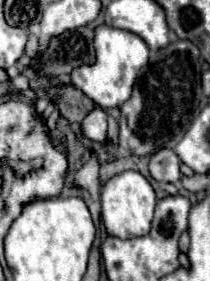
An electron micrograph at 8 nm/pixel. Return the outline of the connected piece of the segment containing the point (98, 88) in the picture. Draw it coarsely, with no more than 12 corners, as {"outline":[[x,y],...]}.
{"outline":[[95,28],[95,62],[71,82],[101,108],[131,96],[149,48],[137,34]]}

